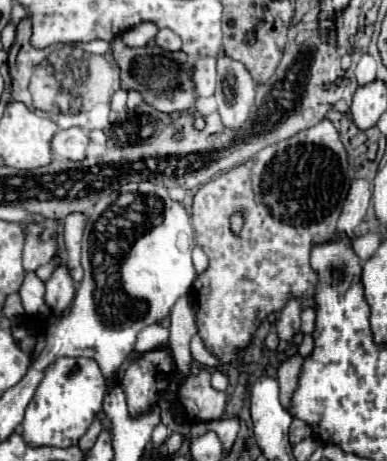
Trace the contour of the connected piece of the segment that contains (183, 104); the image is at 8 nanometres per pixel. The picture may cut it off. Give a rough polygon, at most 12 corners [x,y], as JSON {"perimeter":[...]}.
{"perimeter":[[153,41],[112,47],[122,89],[161,113],[187,111],[197,129],[191,75]]}

